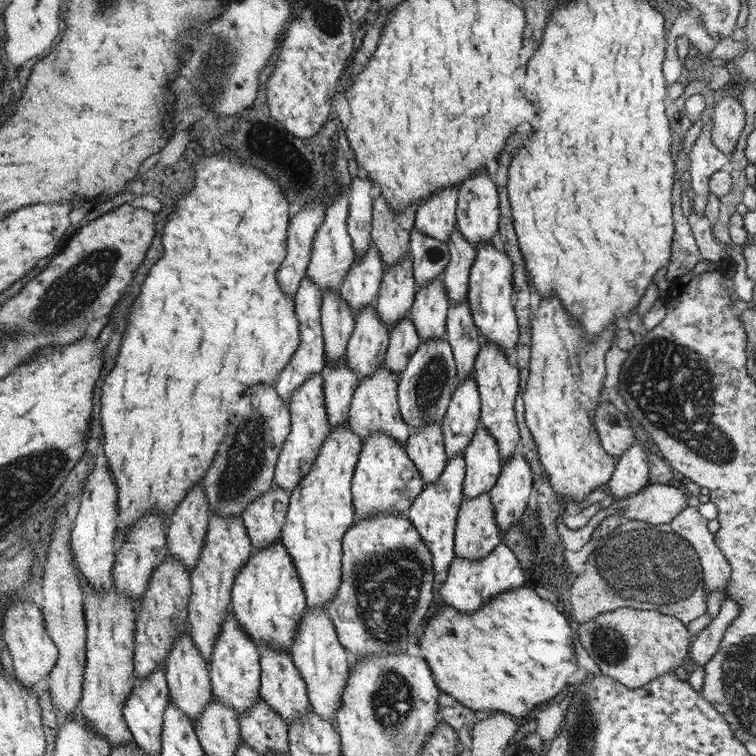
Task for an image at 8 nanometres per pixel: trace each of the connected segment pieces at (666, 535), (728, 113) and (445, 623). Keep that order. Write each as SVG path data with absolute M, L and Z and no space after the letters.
M621 522L619 528L615 528L613 532L609 532L597 542L593 554L589 554L585 562L585 570L573 576L567 602L569 602L573 624L591 622L603 612L631 608L631 610L659 612L677 618L687 626L689 622L695 622L695 618L703 618L703 614L707 614L707 578L703 576L703 566L697 550L691 546L687 538L683 538L671 526Z
M725 96L721 102L715 104L711 120L713 120L713 128L711 128L713 146L725 156L733 154L747 126L743 104L737 100L737 96Z
M529 588L507 590L485 602L479 610L471 614L463 614L457 608L439 602L437 612L417 642L421 658L433 672L439 690L451 694L457 704L463 704L471 710L497 710L507 712L511 716L523 718L537 704L547 702L563 690L567 678L577 672L575 654L573 654L573 630L569 628L563 614L555 610L551 602L541 600Z

